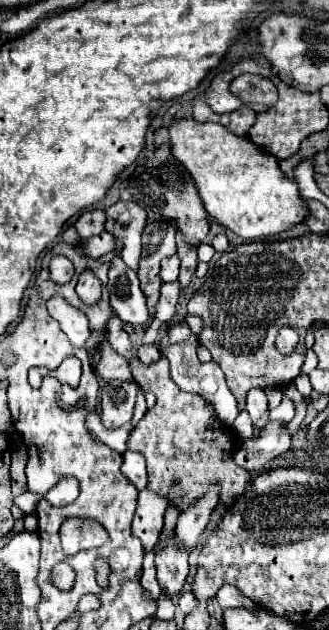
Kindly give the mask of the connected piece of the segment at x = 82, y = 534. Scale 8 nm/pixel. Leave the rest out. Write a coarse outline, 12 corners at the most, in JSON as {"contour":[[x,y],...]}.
{"contour":[[69,518],[61,526],[67,556],[103,546],[107,530],[95,520]]}

